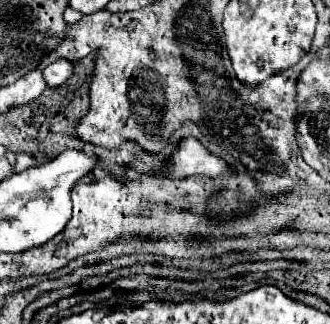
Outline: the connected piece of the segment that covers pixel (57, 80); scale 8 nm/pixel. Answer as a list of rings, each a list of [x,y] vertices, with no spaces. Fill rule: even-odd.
[[[56,59],[54,63],[50,63],[44,71],[44,81],[52,87],[58,87],[62,85],[70,75],[72,75],[72,63],[68,59]]]

